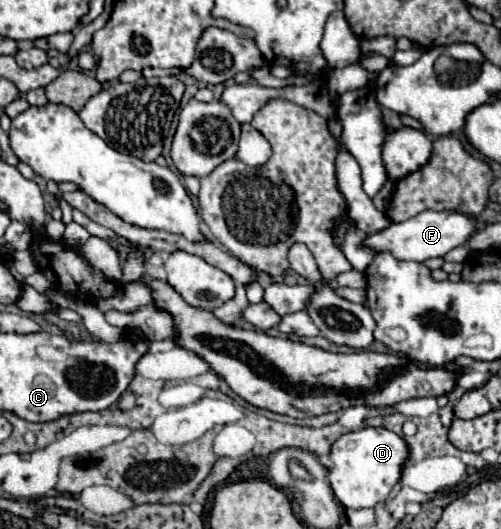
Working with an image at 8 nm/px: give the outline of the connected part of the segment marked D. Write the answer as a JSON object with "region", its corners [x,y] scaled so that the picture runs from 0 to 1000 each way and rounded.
{"region":[[[729,807],[681,822],[665,837],[657,864],[669,875],[657,890],[657,905],[681,955],[701,962],[733,962],[764,951],[796,913],[808,871],[816,868],[816,841],[804,826],[768,807]]]}

